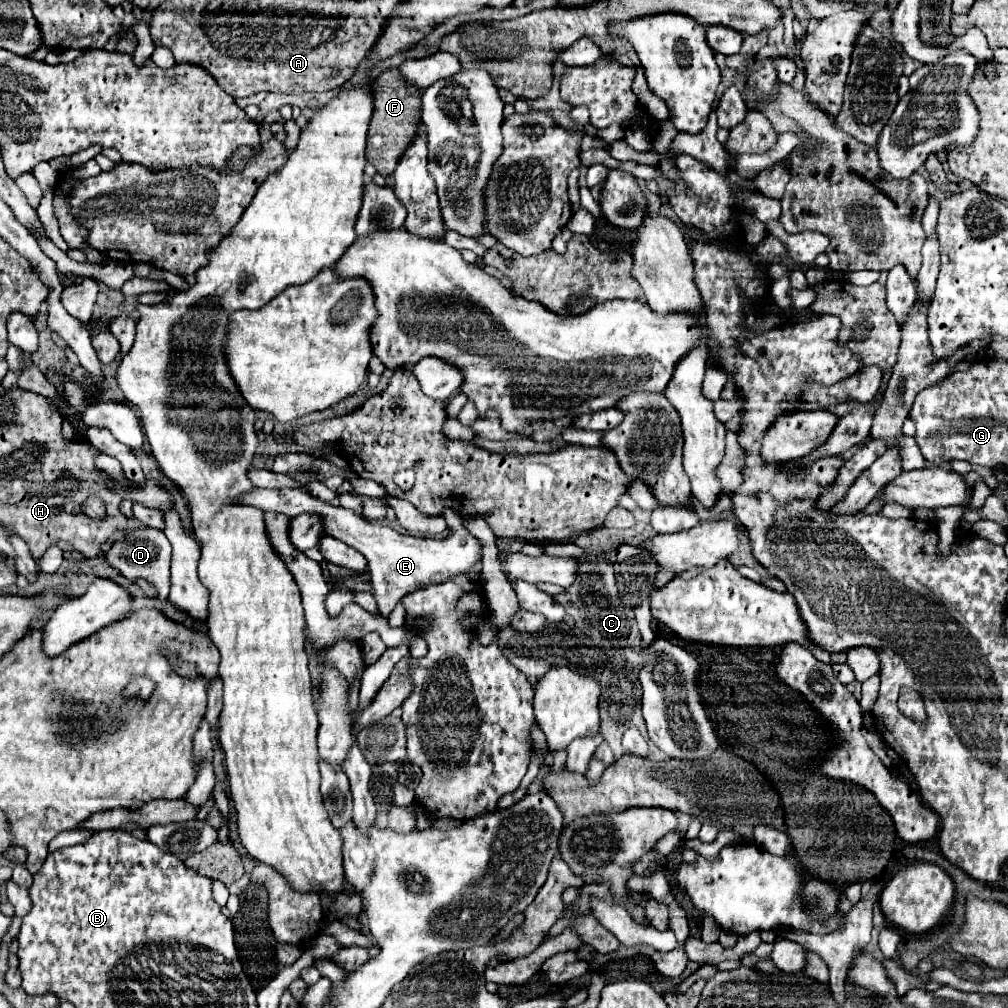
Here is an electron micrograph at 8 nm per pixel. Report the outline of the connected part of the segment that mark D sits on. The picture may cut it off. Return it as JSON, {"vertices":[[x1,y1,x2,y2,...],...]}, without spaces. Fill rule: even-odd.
{"vertices":[[140,528,132,532,124,542,116,542,110,552,106,552,106,560,110,566,120,570,126,578,136,580,136,578,146,578,158,588,158,598,166,600,168,598,168,588,170,588,170,542,164,534,164,530,158,528]]}

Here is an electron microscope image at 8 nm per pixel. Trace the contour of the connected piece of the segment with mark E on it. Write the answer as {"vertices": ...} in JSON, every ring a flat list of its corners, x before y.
{"vertices":[[254,488,250,494,242,496,242,502,246,502,248,506,266,510,266,512,270,510,270,512,290,514,290,518,304,514,304,512,320,514,324,520,326,532,330,536,356,548,368,560,374,600,376,600,378,616,382,618,388,618,396,602,400,602,400,598,404,598,406,594,438,584,438,582,446,582,448,578,458,576,458,574,472,574,474,566,482,560,482,548,484,548,482,542,478,542,470,532,464,530,464,526,460,524,460,514,456,510,444,510,444,518,448,526,452,528,452,534,442,540,428,540,428,538,414,538,410,534,400,534,394,528,388,528,382,524,372,524,366,518,354,514,352,510,346,510,342,506,332,506,328,502,314,498,304,488,300,490,298,488,296,490,294,488,280,488,280,490]]}

